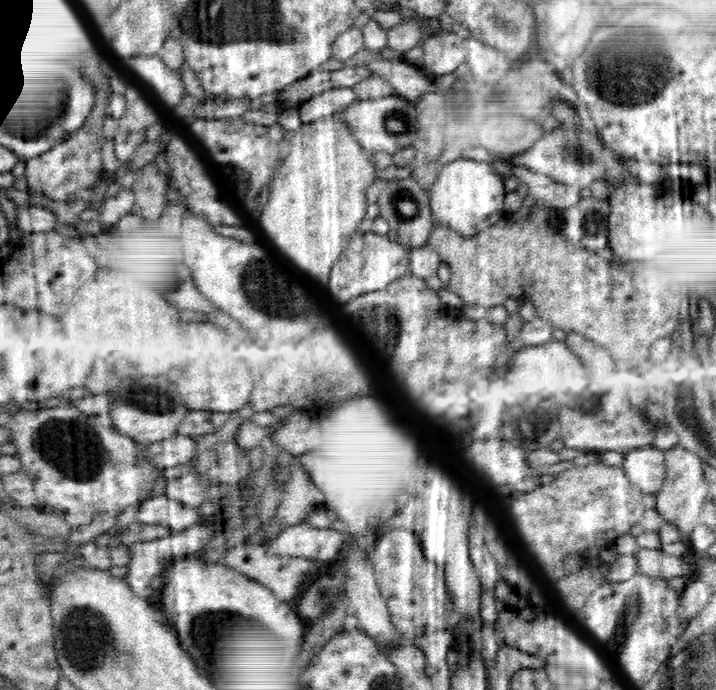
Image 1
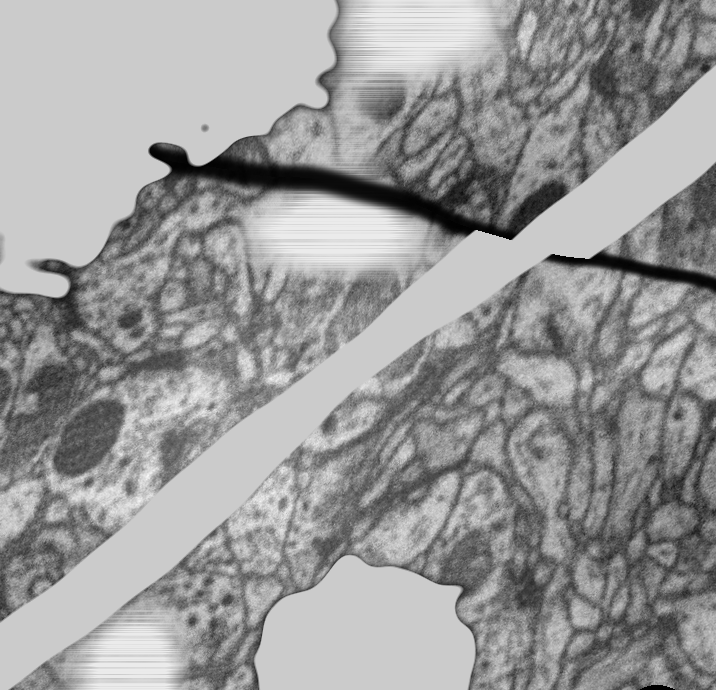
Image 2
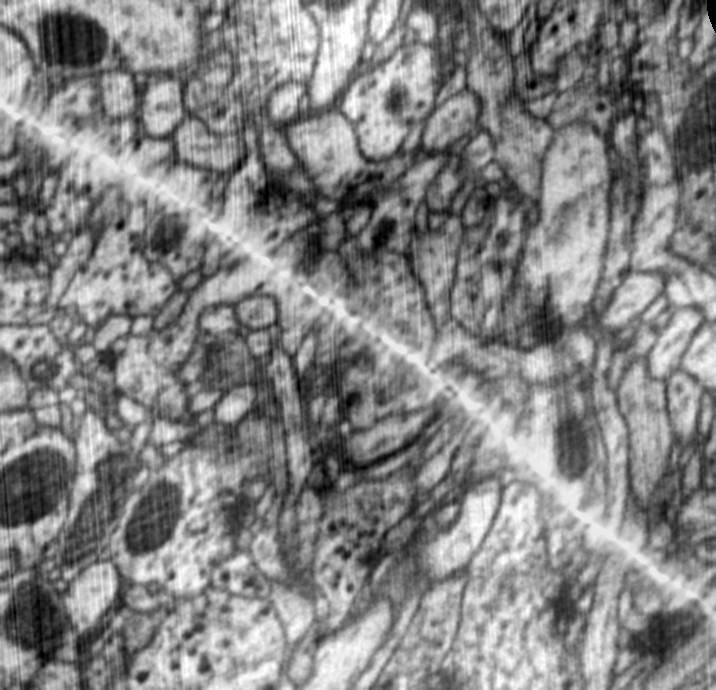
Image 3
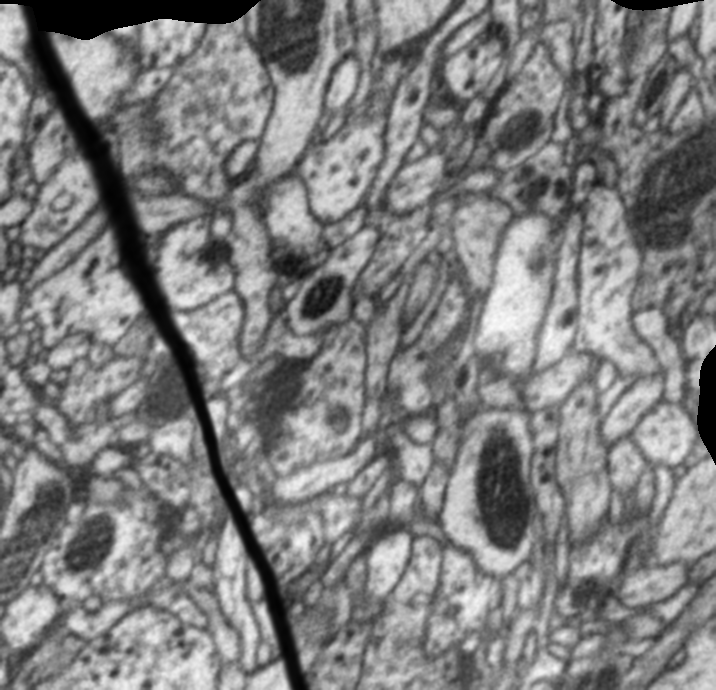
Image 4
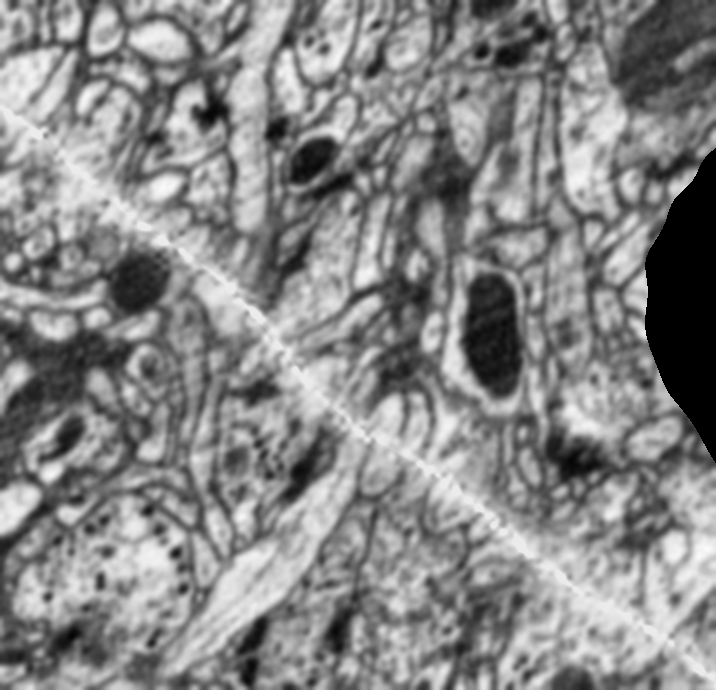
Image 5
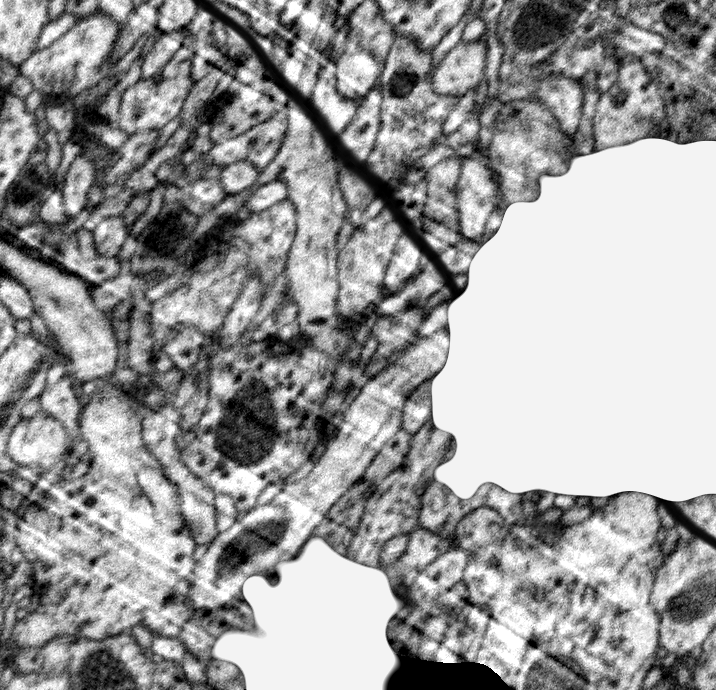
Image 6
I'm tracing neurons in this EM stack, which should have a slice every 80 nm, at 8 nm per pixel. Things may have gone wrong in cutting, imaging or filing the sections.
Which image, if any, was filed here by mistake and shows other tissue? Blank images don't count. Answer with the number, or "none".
1

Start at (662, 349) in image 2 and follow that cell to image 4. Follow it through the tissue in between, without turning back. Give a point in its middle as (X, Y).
(643, 395)

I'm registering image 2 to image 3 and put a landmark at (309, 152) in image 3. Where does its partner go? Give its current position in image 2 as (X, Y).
(289, 155)

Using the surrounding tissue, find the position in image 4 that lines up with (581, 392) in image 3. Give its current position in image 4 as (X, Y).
(518, 464)

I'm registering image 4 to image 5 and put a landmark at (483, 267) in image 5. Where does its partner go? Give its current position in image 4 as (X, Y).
(490, 408)

